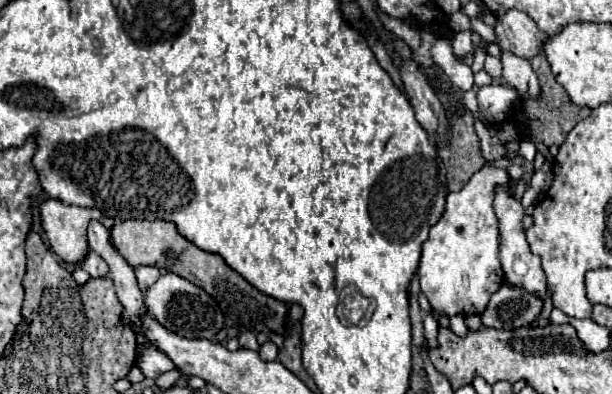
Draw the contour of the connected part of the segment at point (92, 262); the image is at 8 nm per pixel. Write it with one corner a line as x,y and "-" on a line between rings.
90,251
90,253
86,255
86,259
84,259
84,263
82,263
82,269
88,271
90,277
104,277
104,275
108,275
108,265
106,265
106,261
104,261
98,253
94,253
94,251

